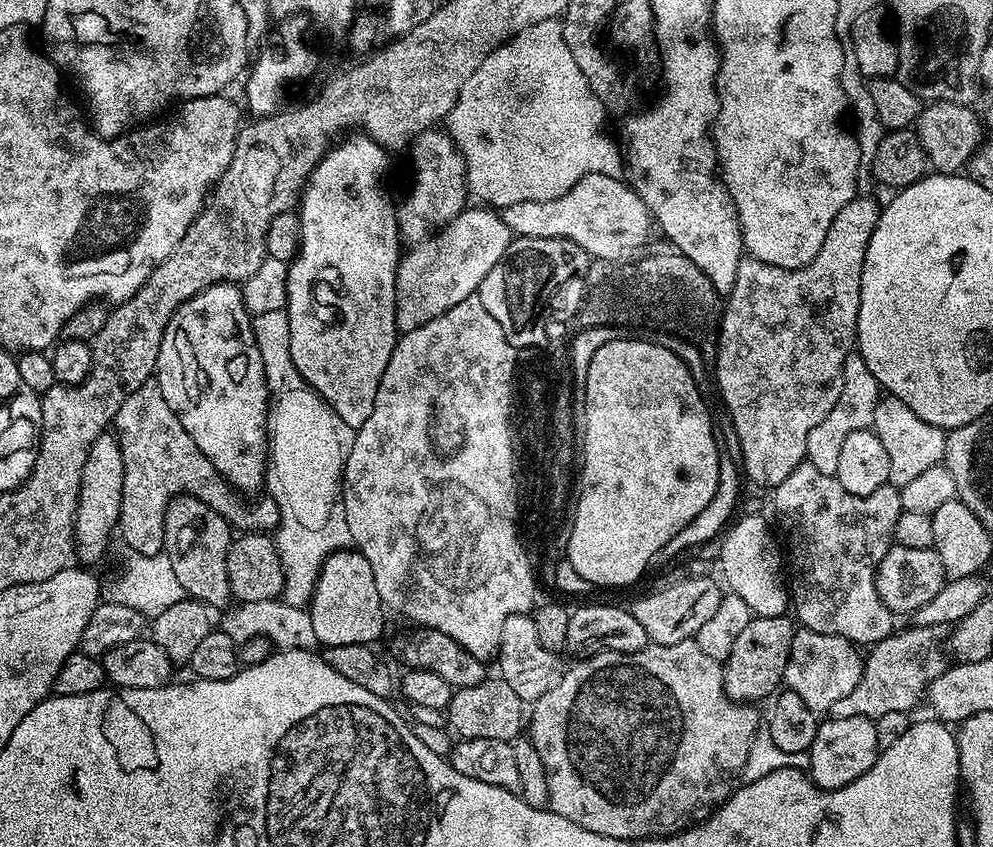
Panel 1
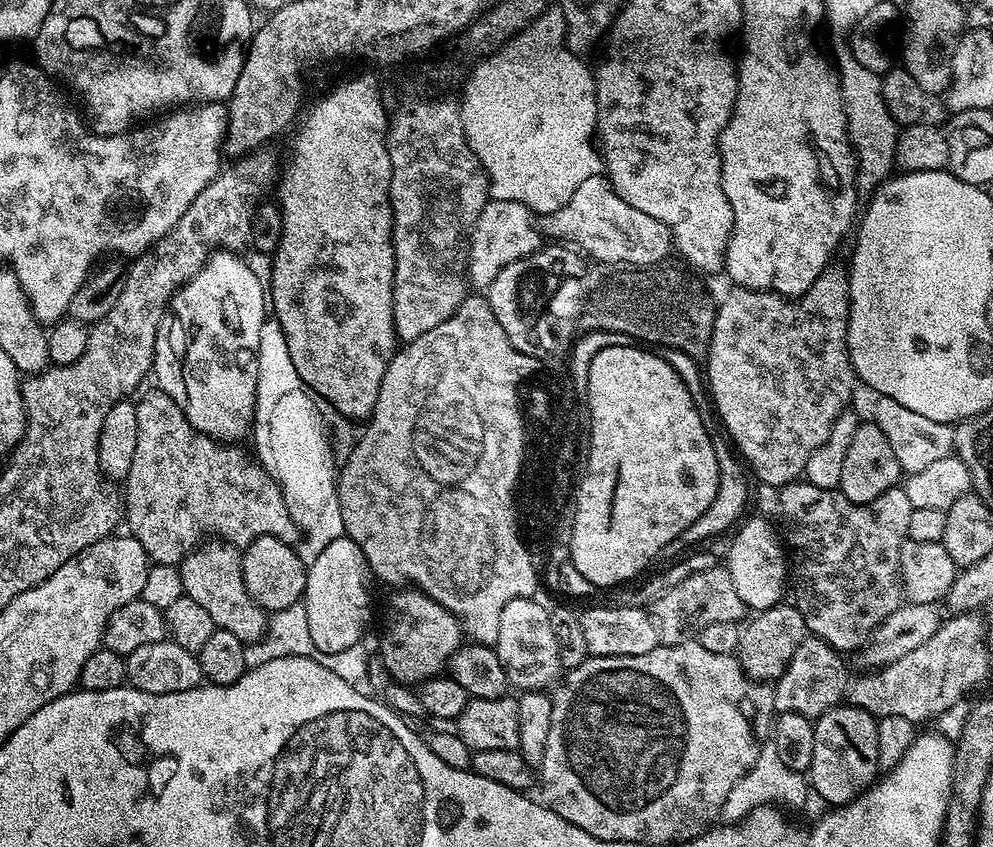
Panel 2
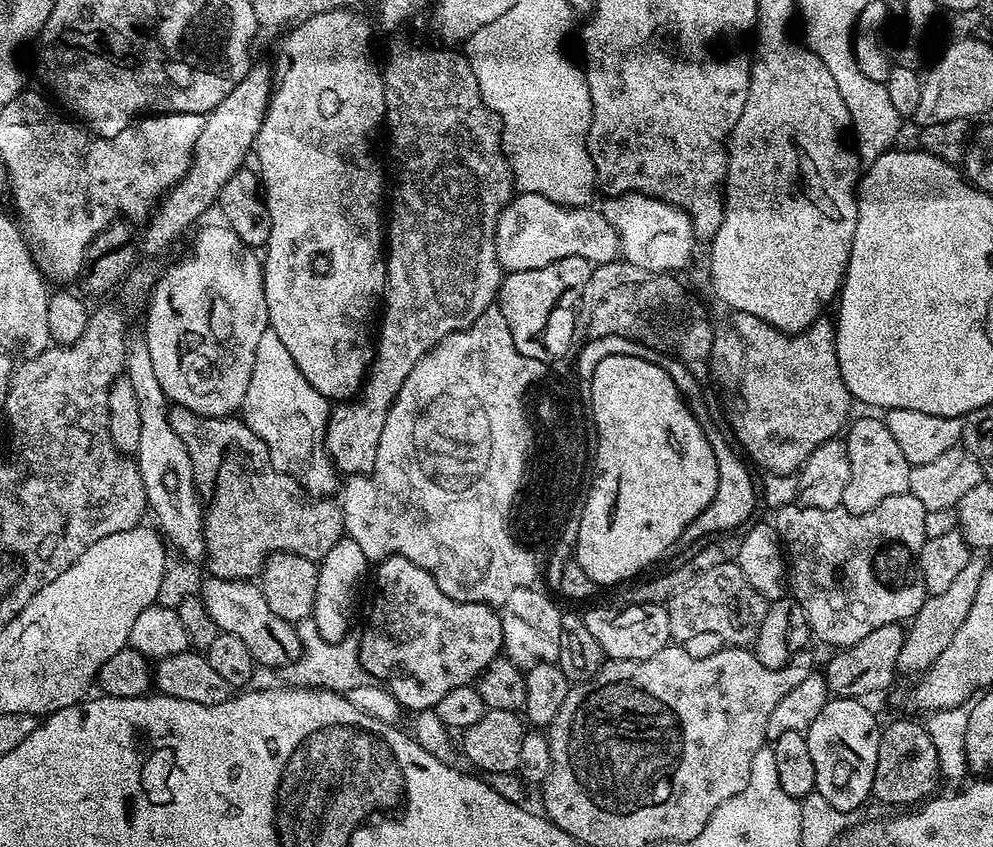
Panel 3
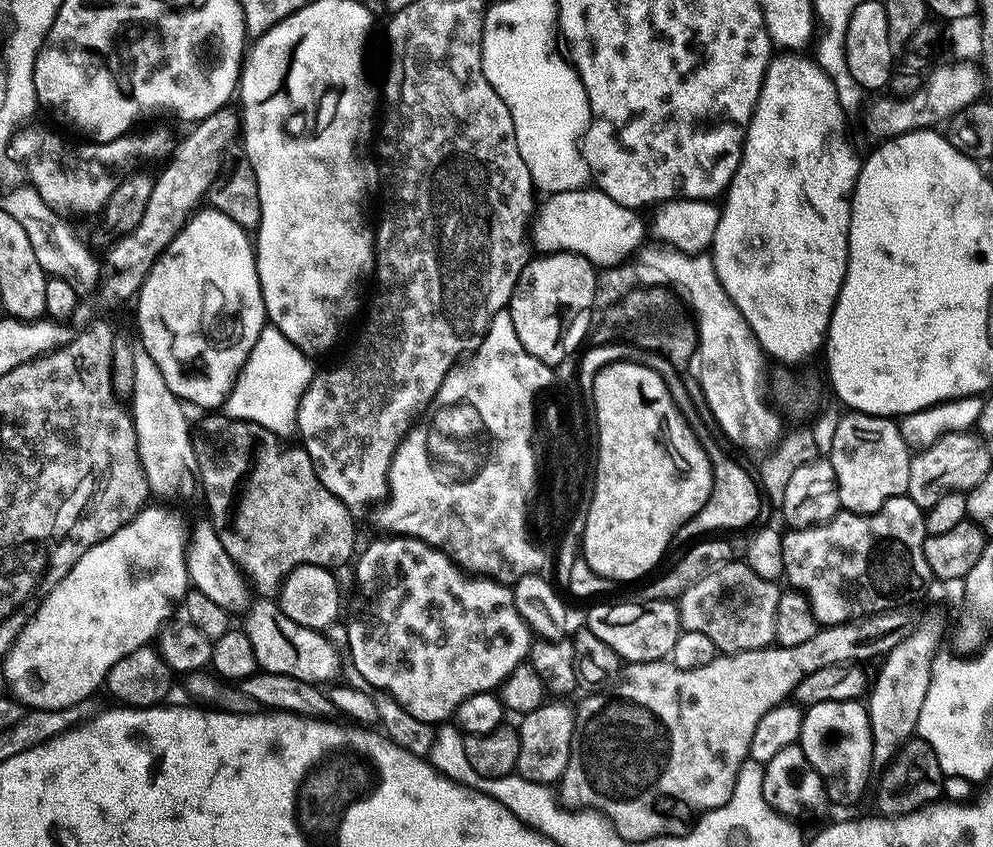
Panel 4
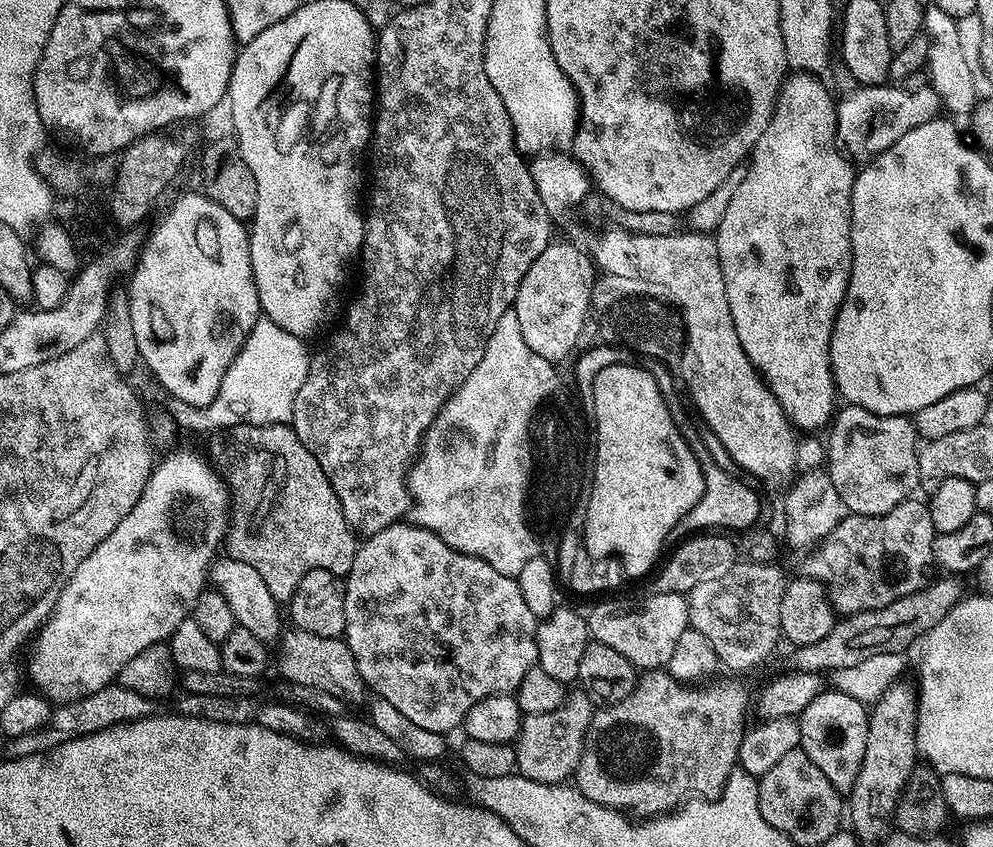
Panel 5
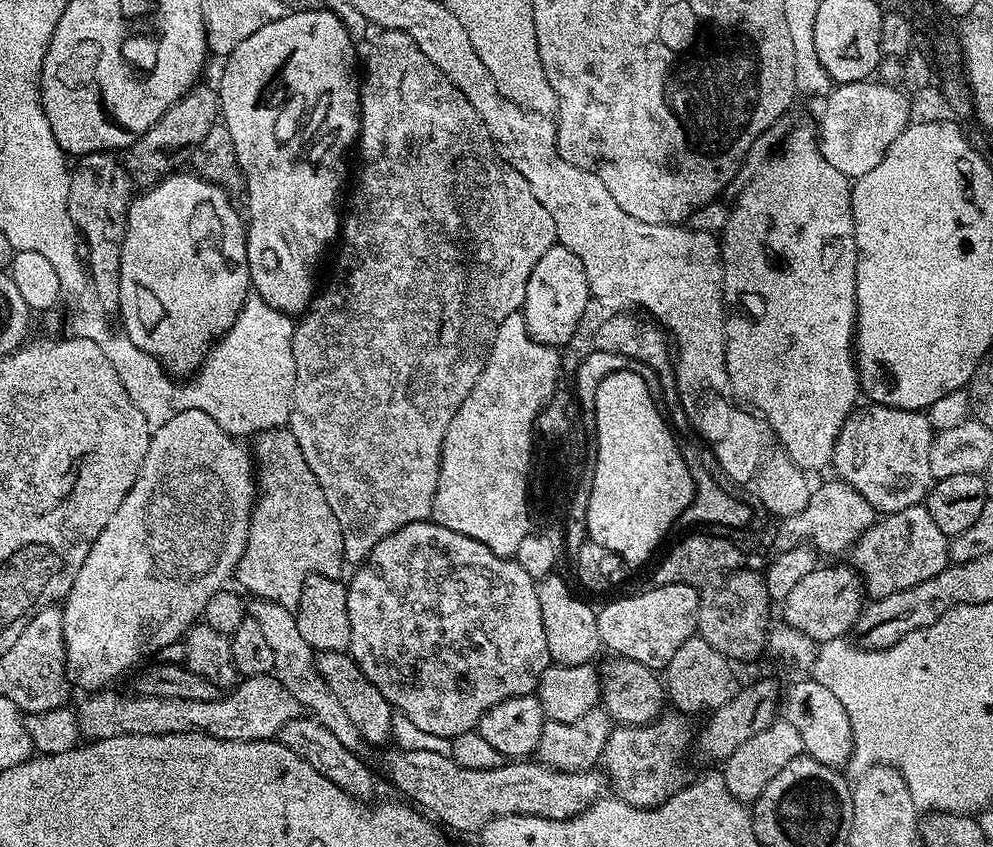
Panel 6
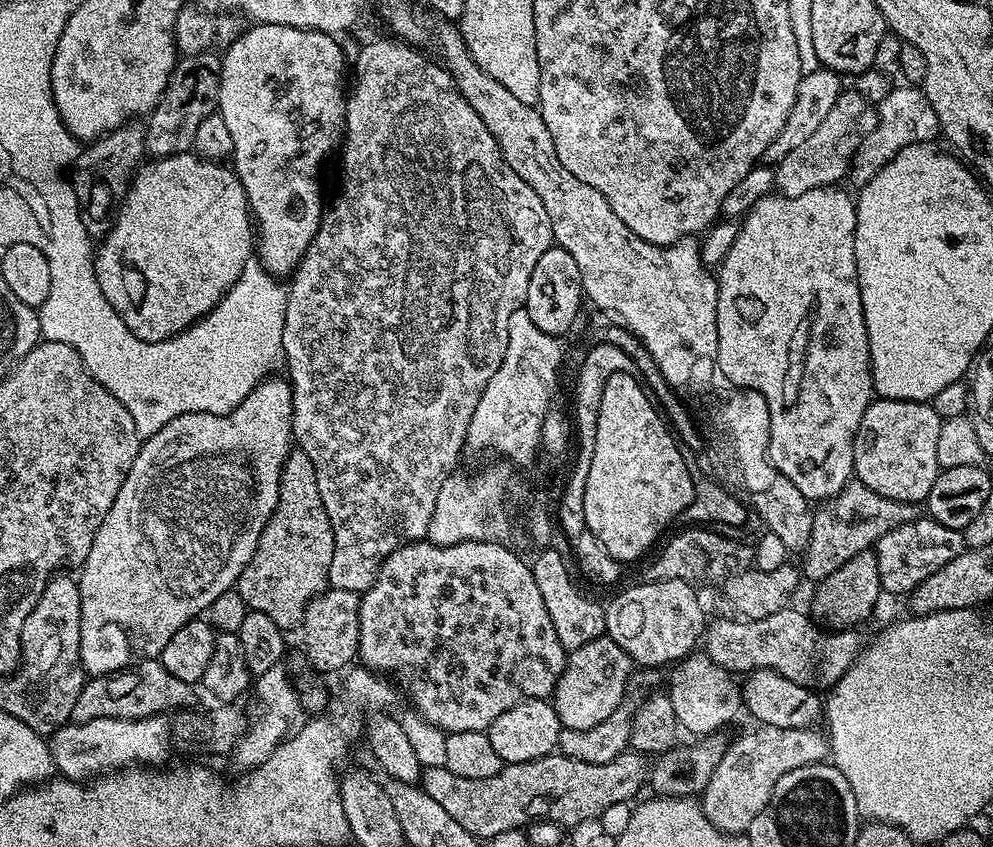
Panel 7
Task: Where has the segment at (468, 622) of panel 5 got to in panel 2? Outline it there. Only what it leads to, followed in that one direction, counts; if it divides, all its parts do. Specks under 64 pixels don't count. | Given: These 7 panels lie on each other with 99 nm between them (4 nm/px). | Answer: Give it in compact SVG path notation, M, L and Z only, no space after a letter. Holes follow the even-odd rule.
M400 586L393 592L396 593L389 598L388 609L384 612L384 633L380 636L380 660L395 683L418 686L431 676L441 675L447 669L448 661L462 647L462 639L460 640L462 621L450 610L446 610L446 606L434 602L434 598L430 598L415 586Z

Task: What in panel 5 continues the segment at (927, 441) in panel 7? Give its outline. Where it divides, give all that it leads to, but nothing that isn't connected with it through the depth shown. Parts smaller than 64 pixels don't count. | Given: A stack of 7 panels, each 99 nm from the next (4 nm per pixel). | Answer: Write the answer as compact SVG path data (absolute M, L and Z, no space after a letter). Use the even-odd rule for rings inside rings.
M848 404L835 413L831 421L832 433L826 437L826 471L838 498L842 498L845 509L857 516L881 516L920 488L918 474L918 437L916 425L908 416L879 416L857 404Z

